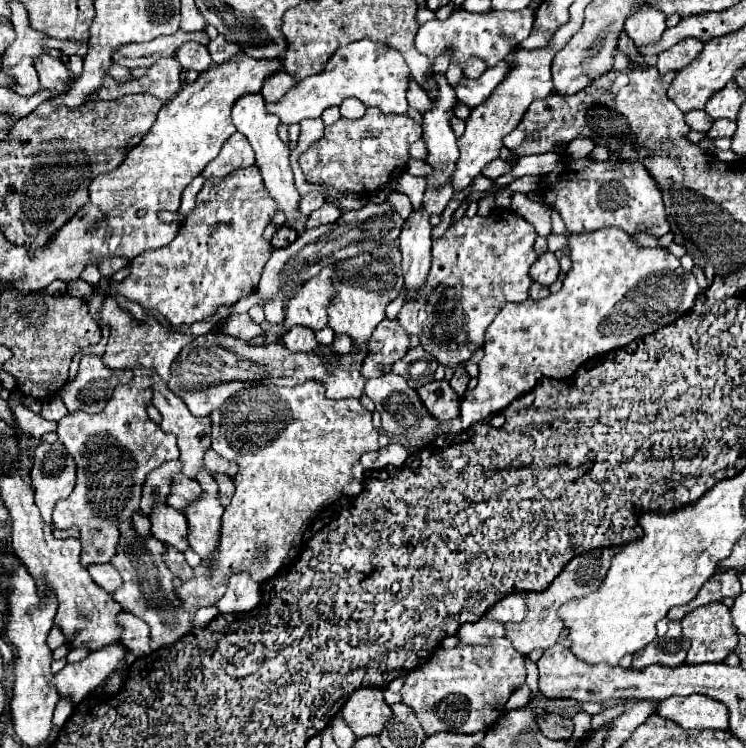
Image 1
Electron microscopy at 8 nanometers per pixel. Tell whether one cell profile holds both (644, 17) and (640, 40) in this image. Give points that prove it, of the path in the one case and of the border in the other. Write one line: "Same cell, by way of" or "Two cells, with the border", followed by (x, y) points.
Same cell, by way of (642, 29)

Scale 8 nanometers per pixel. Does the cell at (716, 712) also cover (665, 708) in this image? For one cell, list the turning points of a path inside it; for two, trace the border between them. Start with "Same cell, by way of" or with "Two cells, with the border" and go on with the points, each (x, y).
Same cell, by way of (691, 706)

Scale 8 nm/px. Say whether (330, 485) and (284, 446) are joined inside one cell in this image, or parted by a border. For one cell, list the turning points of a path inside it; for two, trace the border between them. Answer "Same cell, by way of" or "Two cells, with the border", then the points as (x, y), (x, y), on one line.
Same cell, by way of (308, 464)

